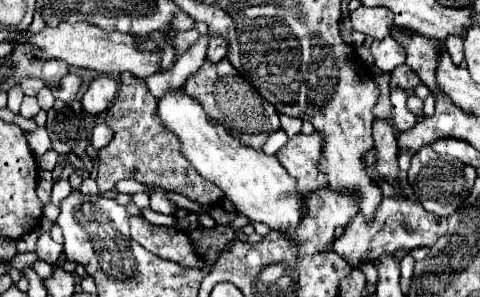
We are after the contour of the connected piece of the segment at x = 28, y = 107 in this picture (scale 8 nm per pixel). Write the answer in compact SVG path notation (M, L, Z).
M24 96L24 102L22 102L22 108L20 108L20 114L22 114L24 118L34 118L38 112L40 112L40 108L38 108L36 98Z

